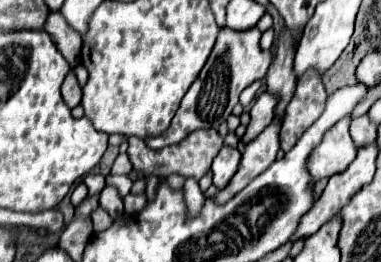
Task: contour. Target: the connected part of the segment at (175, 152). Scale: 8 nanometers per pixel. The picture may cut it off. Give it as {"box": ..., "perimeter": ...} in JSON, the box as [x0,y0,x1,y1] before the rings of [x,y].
{"box":[128,128,224,180],"perimeter":[[[208,128],[208,130],[196,130],[194,134],[190,134],[190,138],[184,138],[182,142],[178,142],[174,146],[166,146],[162,150],[150,150],[144,144],[144,140],[140,140],[140,138],[128,138],[128,144],[130,144],[128,146],[128,156],[134,164],[134,170],[138,170],[144,176],[154,174],[158,178],[166,178],[170,174],[180,174],[184,178],[200,180],[208,172],[214,156],[220,152],[220,148],[224,144],[224,138],[218,136],[216,128]]]}

